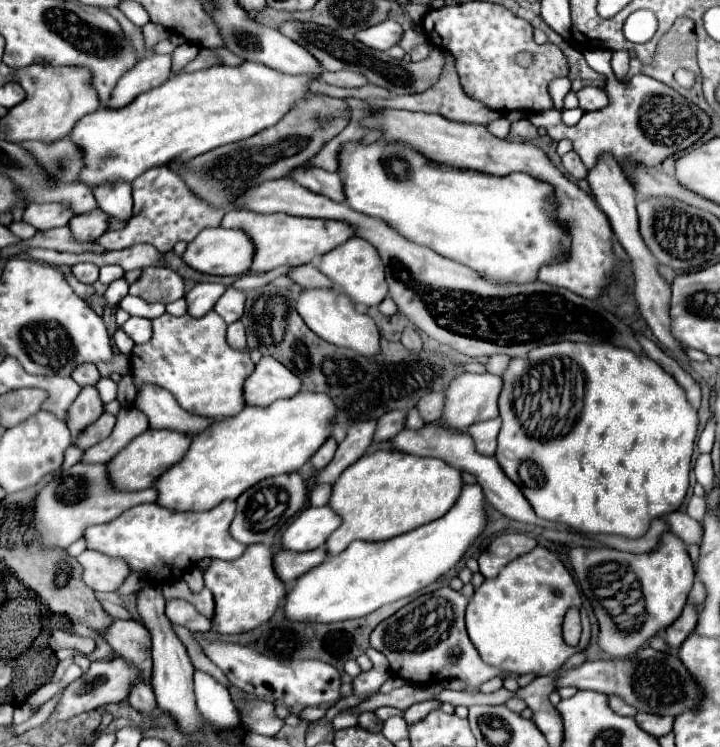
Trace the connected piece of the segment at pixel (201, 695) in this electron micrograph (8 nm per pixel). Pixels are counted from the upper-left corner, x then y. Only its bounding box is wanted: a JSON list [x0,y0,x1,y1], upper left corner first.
[195,671,241,729]

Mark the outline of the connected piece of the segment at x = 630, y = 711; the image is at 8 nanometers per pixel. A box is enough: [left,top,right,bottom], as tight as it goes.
[609,695,637,715]

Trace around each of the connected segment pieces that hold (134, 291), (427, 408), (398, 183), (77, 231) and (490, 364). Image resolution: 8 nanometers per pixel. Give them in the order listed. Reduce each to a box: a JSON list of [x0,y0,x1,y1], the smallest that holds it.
[[131,267,185,303],[417,391,445,423],[337,141,571,283],[69,209,109,241],[487,355,511,375]]

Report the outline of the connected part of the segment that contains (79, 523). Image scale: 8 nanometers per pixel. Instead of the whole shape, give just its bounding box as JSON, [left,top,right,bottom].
[33,463,157,549]

